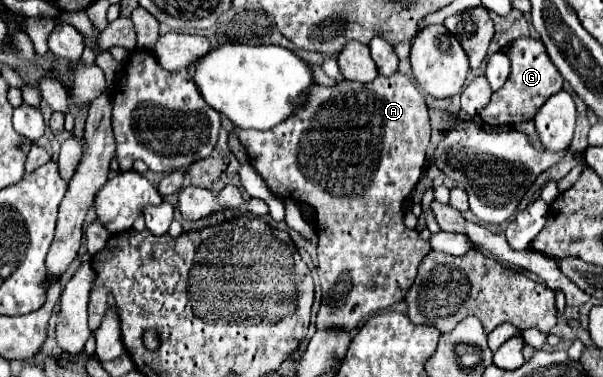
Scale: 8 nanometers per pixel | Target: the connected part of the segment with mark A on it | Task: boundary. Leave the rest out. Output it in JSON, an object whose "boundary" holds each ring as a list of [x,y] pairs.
{"boundary":[[[393,74],[393,76],[377,76],[373,82],[363,84],[363,82],[349,82],[349,80],[341,80],[335,86],[319,86],[313,84],[307,90],[305,102],[301,104],[301,108],[297,108],[285,122],[269,128],[269,130],[241,129],[231,128],[231,134],[237,136],[241,140],[241,144],[247,150],[249,162],[251,166],[261,174],[261,178],[265,180],[265,184],[269,186],[269,190],[275,196],[281,198],[295,198],[297,202],[315,206],[317,212],[317,234],[319,234],[319,246],[317,246],[317,274],[321,280],[321,288],[323,288],[323,302],[321,302],[321,310],[317,314],[317,328],[337,328],[343,326],[347,330],[355,330],[361,320],[365,316],[369,316],[371,312],[377,312],[381,308],[389,308],[401,300],[405,300],[405,294],[409,292],[415,276],[417,276],[417,268],[423,262],[423,258],[431,252],[431,244],[419,238],[417,230],[409,230],[403,224],[403,200],[405,196],[415,188],[415,184],[419,182],[419,178],[423,176],[423,168],[427,162],[427,152],[425,146],[429,144],[429,134],[431,134],[431,124],[429,124],[429,110],[425,104],[423,94],[419,92],[419,88],[403,74]]]}

